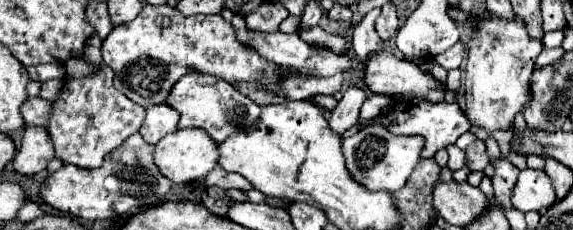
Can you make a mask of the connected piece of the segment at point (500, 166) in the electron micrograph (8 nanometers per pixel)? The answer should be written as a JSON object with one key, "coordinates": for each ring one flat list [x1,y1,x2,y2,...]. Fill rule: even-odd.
{"coordinates":[[505,158,493,160,491,164,493,164,493,168,495,168,491,180,493,180,493,188,495,188,497,202,499,202,503,208,513,208,513,206,509,204,509,202,511,202,511,188,515,186,519,168,515,168,515,166,513,166,509,160,505,160]]}

